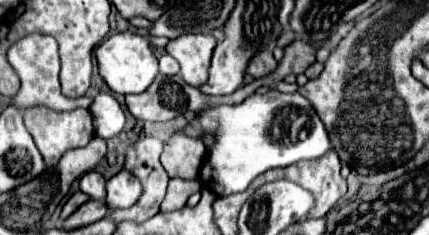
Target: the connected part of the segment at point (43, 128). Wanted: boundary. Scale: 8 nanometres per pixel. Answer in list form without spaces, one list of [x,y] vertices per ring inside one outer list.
[[[33,107],[29,111],[25,111],[25,127],[29,129],[29,133],[33,135],[33,141],[37,145],[37,149],[43,155],[43,161],[53,167],[61,155],[69,149],[77,149],[77,147],[85,147],[93,137],[93,125],[91,125],[91,113],[87,109],[73,109],[67,113],[55,113],[43,107]]]

